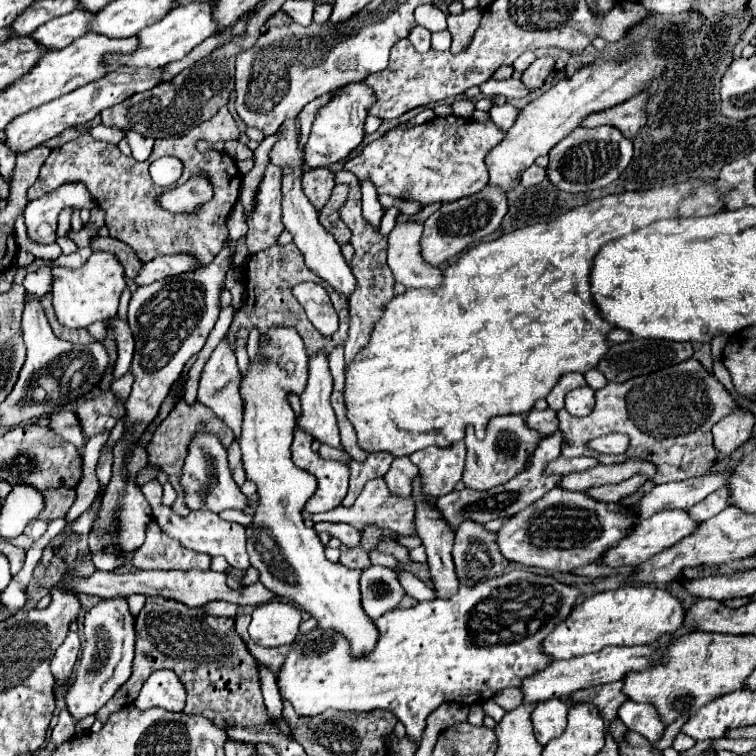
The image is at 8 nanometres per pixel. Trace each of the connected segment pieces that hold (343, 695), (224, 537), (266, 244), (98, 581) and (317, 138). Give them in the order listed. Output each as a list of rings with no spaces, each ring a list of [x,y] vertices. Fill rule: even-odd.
[[[512,570],[496,578],[480,580],[480,584],[474,586],[460,584],[460,590],[448,600],[436,598],[430,602],[418,602],[414,608],[396,608],[394,612],[376,618],[374,622],[380,630],[380,640],[364,658],[352,658],[348,642],[340,634],[314,628],[306,636],[298,636],[294,642],[294,648],[278,674],[280,696],[290,700],[300,716],[316,716],[326,708],[354,712],[368,712],[374,708],[390,710],[406,726],[408,738],[420,746],[426,718],[440,704],[486,702],[498,690],[508,686],[520,688],[524,676],[532,676],[540,672],[540,668],[552,664],[552,660],[540,652],[540,640],[570,616],[578,596],[580,590],[576,586],[528,570]]]
[[[150,480],[142,486],[142,494],[152,506],[152,516],[156,524],[166,532],[172,540],[178,540],[184,548],[204,552],[210,556],[224,556],[230,566],[234,568],[250,568],[248,554],[246,554],[246,528],[236,522],[226,522],[214,512],[190,512],[188,516],[178,516],[170,506],[162,504],[162,484],[156,480]]]
[[[270,164],[266,168],[266,174],[264,174],[260,188],[258,188],[254,214],[248,220],[246,246],[248,246],[250,254],[256,254],[260,250],[274,246],[278,234],[284,230],[284,224],[282,224],[282,184],[280,184],[282,178],[284,178],[284,174],[274,164]]]
[[[138,570],[138,572],[130,572],[130,574],[112,574],[112,572],[94,572],[90,578],[78,578],[78,580],[60,580],[64,582],[68,588],[72,588],[74,592],[82,594],[90,594],[90,596],[100,596],[100,598],[112,598],[112,596],[132,596],[132,594],[144,594],[144,596],[162,596],[168,600],[180,600],[186,606],[202,606],[210,600],[226,600],[226,602],[234,602],[234,604],[252,604],[258,606],[262,602],[270,602],[272,598],[276,598],[274,592],[270,592],[264,584],[256,582],[248,588],[244,588],[242,592],[236,592],[232,588],[228,588],[224,574],[222,572],[202,572],[202,570]]]
[[[354,82],[354,84],[340,88],[338,94],[324,108],[320,108],[316,116],[310,140],[304,148],[306,166],[318,168],[318,166],[328,166],[332,162],[346,158],[364,138],[364,120],[366,120],[366,112],[372,106],[372,102],[374,102],[374,94],[362,82]]]

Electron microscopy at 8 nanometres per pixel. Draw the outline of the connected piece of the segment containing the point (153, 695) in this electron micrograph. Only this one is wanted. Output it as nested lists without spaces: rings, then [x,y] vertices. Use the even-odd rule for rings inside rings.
[[[156,670],[144,682],[140,696],[134,700],[134,706],[140,710],[148,710],[160,706],[170,712],[182,712],[187,693],[184,684],[172,670]]]

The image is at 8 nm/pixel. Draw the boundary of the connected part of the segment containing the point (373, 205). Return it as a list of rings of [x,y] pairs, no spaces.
[[[362,182],[362,214],[364,214],[364,220],[372,228],[378,228],[380,226],[380,220],[384,216],[384,208],[378,202],[376,188],[370,182],[368,184]]]

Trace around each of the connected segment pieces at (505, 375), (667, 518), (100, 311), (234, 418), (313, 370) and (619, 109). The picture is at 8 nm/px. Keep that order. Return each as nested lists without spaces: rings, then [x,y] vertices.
[[[688,180],[688,182],[680,182],[680,184],[670,184],[664,188],[652,188],[652,190],[644,190],[644,192],[622,192],[622,194],[610,194],[604,196],[600,200],[592,200],[584,206],[572,208],[566,214],[550,220],[550,222],[540,222],[540,224],[530,224],[524,228],[518,228],[510,234],[502,234],[496,240],[490,242],[480,242],[478,246],[470,248],[466,254],[462,254],[454,264],[450,264],[444,270],[444,282],[438,288],[412,288],[406,290],[400,296],[394,296],[382,318],[376,322],[370,342],[368,346],[352,360],[352,364],[346,370],[346,390],[344,390],[344,402],[346,402],[346,416],[348,420],[354,424],[356,434],[358,434],[358,442],[360,448],[364,452],[378,452],[378,450],[386,450],[392,452],[394,456],[410,456],[416,450],[428,448],[428,446],[450,446],[458,440],[464,438],[464,430],[466,426],[474,426],[476,432],[482,432],[488,424],[490,418],[494,416],[502,416],[502,414],[528,414],[534,406],[534,402],[538,398],[546,398],[552,388],[558,384],[558,380],[568,374],[568,372],[588,372],[592,368],[596,368],[596,364],[604,358],[604,352],[608,352],[608,332],[612,332],[616,326],[608,324],[604,318],[600,318],[600,312],[592,300],[592,292],[590,292],[590,270],[592,270],[592,260],[596,256],[596,252],[616,240],[622,238],[630,232],[634,232],[636,228],[648,226],[660,218],[676,218],[676,216],[684,216],[684,218],[696,218],[696,216],[710,216],[716,212],[722,212],[726,206],[722,202],[720,190],[716,188],[714,182],[706,182],[706,180]]]
[[[668,510],[668,512],[656,512],[654,516],[650,518],[644,518],[640,520],[632,532],[620,540],[618,546],[610,548],[606,554],[604,554],[604,564],[608,566],[622,566],[622,564],[628,564],[628,566],[640,566],[644,564],[646,560],[650,560],[652,556],[656,556],[658,552],[662,552],[664,548],[670,548],[672,544],[678,544],[684,536],[690,536],[692,532],[696,532],[696,528],[700,526],[700,522],[696,522],[688,512],[680,512],[680,510]]]
[[[92,252],[88,262],[78,270],[66,267],[52,268],[52,286],[54,286],[54,310],[66,328],[86,328],[88,324],[100,320],[106,322],[116,316],[118,300],[126,288],[124,266],[112,252]]]
[[[222,340],[204,366],[200,386],[198,386],[198,402],[214,410],[214,414],[234,432],[238,442],[240,442],[240,424],[242,424],[242,414],[244,414],[244,404],[242,404],[244,398],[240,394],[240,382],[242,382],[242,374],[238,370],[236,356],[232,354],[228,342]]]
[[[318,354],[308,364],[308,386],[302,392],[302,414],[296,418],[296,428],[308,432],[320,444],[342,448],[336,416],[330,406],[332,394],[332,376],[328,370],[328,360],[324,354]]]
[[[640,92],[632,100],[626,100],[624,104],[618,104],[614,108],[604,110],[604,112],[590,114],[582,122],[582,126],[586,126],[586,128],[614,126],[620,132],[624,132],[624,136],[628,136],[628,140],[634,140],[636,134],[640,132],[640,128],[644,128],[644,120],[648,120],[646,118],[648,100],[650,100],[650,94],[648,92]]]

